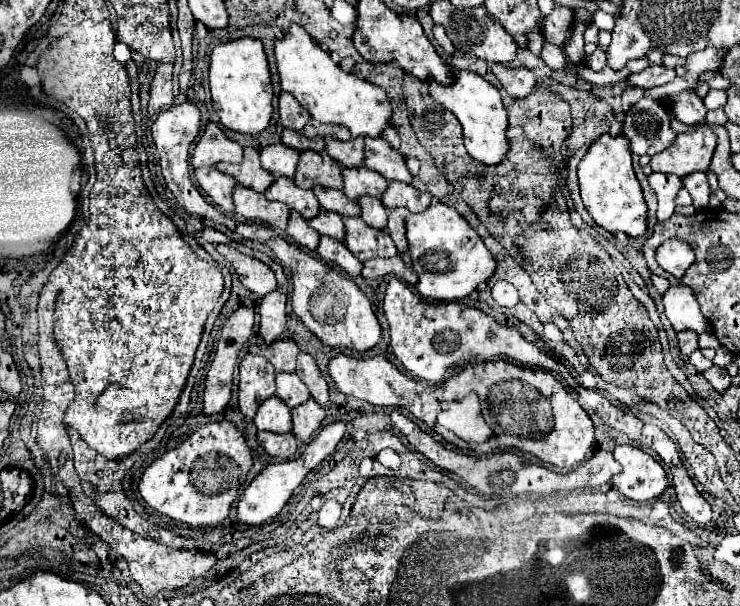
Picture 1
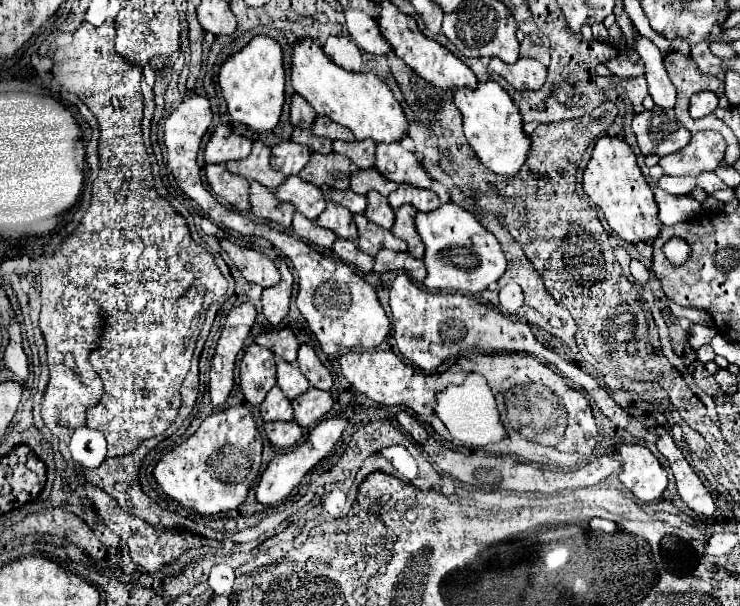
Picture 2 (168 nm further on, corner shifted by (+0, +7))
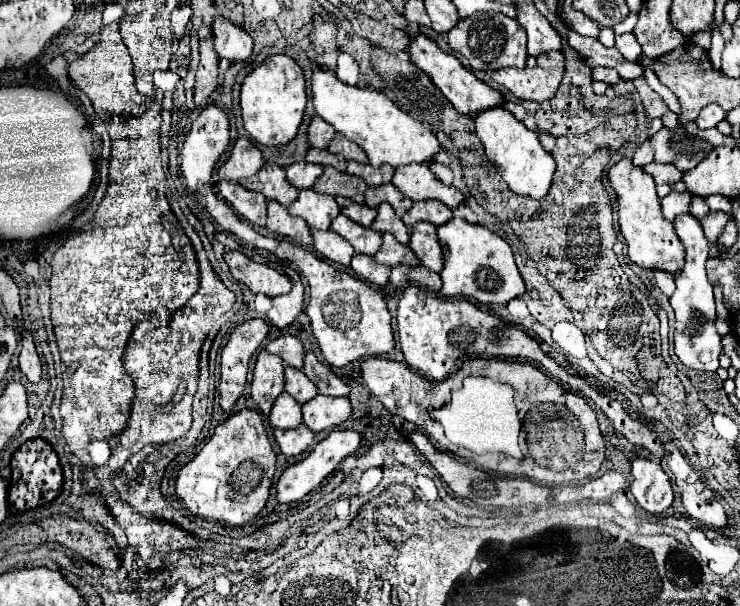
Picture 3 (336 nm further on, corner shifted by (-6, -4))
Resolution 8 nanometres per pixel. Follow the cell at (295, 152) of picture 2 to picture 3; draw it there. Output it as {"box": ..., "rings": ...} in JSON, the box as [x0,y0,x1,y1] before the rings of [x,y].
{"box":[285,161,323,189],"rings":[[[299,161],[299,163],[291,163],[289,167],[285,167],[285,173],[287,173],[287,181],[293,187],[309,189],[317,181],[317,177],[323,173],[323,167],[307,163],[307,161]]]}

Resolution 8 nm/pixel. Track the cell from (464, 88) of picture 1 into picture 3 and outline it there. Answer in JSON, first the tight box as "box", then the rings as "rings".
{"box":[475,107,555,199],"rings":[[[493,107],[487,111],[481,111],[475,119],[475,131],[479,141],[483,143],[485,155],[489,161],[497,167],[499,175],[503,181],[509,185],[513,193],[519,195],[529,195],[541,199],[541,195],[547,195],[553,171],[555,171],[555,161],[553,157],[541,147],[539,137],[535,131],[529,131],[515,115],[503,107]]]}

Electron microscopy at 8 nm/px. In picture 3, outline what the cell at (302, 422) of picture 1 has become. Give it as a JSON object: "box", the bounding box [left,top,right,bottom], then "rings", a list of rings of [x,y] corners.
{"box":[303,395,351,431],"rings":[[[317,395],[303,405],[303,423],[313,431],[333,429],[351,415],[351,403],[347,397],[325,397]]]}

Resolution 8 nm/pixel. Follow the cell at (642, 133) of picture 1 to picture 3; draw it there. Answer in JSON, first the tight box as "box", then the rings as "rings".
{"box":[649,127,713,171],"rings":[[[663,127],[649,141],[655,151],[655,161],[673,163],[679,171],[693,169],[713,149],[707,141],[689,135],[683,127]]]}

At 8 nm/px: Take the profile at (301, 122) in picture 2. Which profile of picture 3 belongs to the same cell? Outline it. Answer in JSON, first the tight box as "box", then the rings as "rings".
{"box":[307,115,335,149],"rings":[[[315,115],[307,127],[307,135],[309,135],[309,143],[311,147],[319,147],[319,149],[327,149],[329,139],[335,135],[335,129],[323,121],[319,115]]]}

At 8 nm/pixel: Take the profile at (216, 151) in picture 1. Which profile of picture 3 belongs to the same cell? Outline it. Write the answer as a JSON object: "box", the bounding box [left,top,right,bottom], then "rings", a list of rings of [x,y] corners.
{"box":[217,137,265,181],"rings":[[[239,137],[233,143],[229,159],[219,167],[217,173],[219,173],[219,179],[239,181],[239,179],[255,175],[263,167],[263,163],[265,163],[263,155],[255,147],[255,143],[245,137]]]}

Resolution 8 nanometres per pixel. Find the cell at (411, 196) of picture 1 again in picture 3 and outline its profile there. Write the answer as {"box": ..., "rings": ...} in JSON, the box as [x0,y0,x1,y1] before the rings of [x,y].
{"box":[401,201,453,227],"rings":[[[419,201],[419,203],[413,203],[413,207],[401,215],[403,223],[409,225],[409,227],[415,225],[417,221],[429,221],[433,225],[443,225],[451,217],[453,217],[451,209],[445,207],[443,203],[437,203],[437,201]]]}

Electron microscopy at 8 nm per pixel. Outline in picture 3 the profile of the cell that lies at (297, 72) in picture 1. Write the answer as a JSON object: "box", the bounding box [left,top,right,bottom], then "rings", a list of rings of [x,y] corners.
{"box":[311,67,441,167],"rings":[[[317,67],[311,75],[313,107],[319,117],[335,127],[337,133],[345,135],[349,141],[357,143],[369,157],[373,167],[389,163],[391,167],[409,165],[409,163],[427,163],[441,149],[435,135],[423,127],[419,121],[403,113],[387,95],[375,91],[373,87],[349,87],[339,81],[335,73]]]}

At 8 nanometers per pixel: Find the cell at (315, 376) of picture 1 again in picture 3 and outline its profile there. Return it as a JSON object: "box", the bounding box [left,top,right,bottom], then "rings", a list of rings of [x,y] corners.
{"box":[303,353,349,397],"rings":[[[307,353],[305,355],[303,373],[315,383],[315,387],[319,389],[321,395],[331,395],[331,397],[349,395],[349,387],[327,365],[319,363],[315,353]]]}

